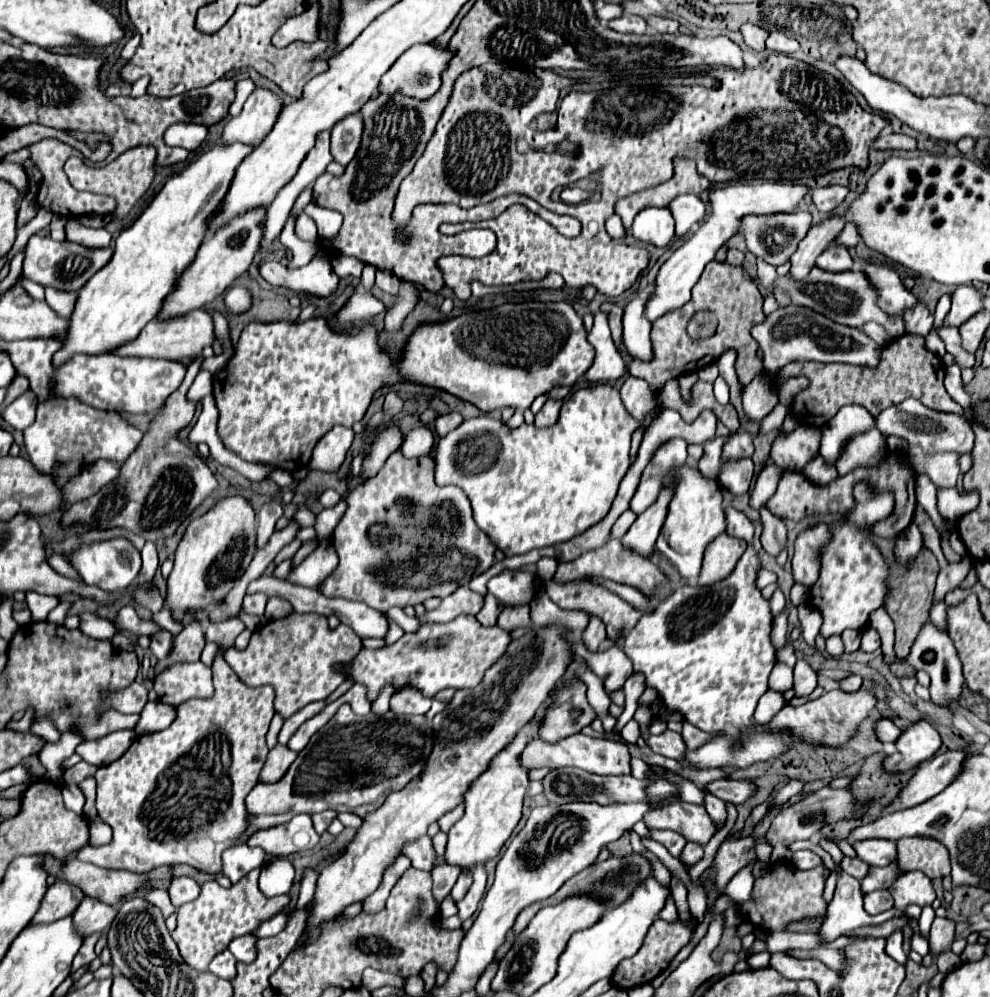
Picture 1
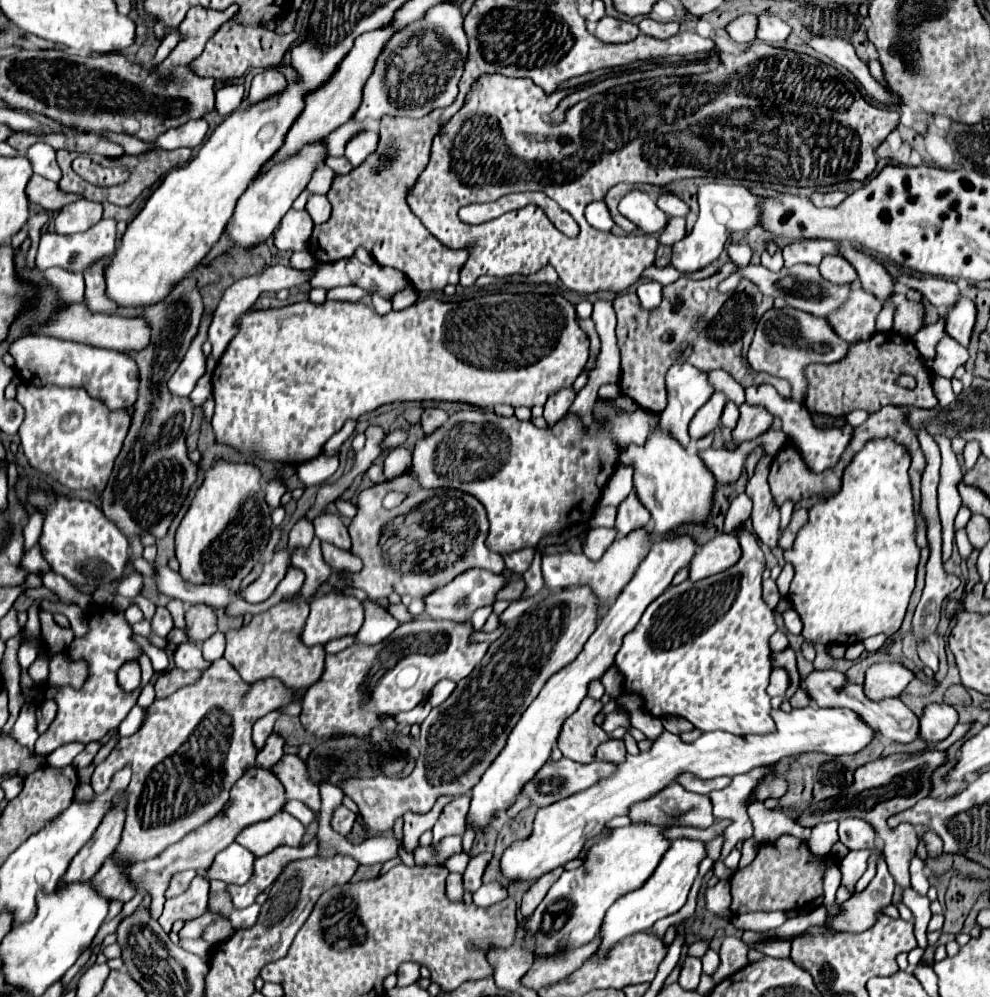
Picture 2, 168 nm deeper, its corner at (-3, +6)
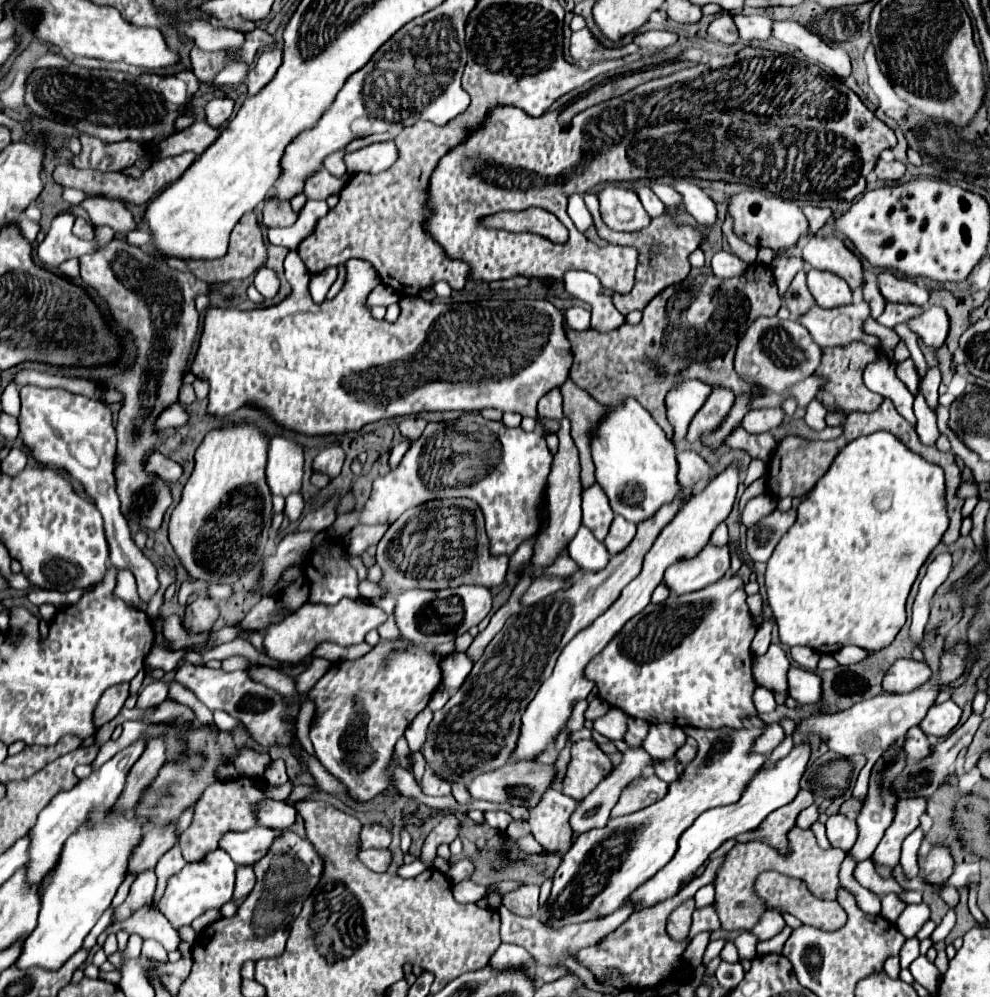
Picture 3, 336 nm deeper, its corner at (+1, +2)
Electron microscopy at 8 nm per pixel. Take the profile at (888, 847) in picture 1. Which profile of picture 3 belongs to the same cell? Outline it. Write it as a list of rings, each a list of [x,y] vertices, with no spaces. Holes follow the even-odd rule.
[[[833,814],[829,816],[825,826],[827,826],[827,838],[833,844],[833,848],[841,848],[845,852],[851,850],[859,832],[853,818],[847,818],[843,814]]]

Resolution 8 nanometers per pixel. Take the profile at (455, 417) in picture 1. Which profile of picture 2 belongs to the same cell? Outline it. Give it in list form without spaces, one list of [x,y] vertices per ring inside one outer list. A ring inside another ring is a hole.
[[[425,408],[421,414],[421,428],[425,434],[435,432],[439,426],[443,426],[443,422],[447,422],[449,414],[441,408]]]

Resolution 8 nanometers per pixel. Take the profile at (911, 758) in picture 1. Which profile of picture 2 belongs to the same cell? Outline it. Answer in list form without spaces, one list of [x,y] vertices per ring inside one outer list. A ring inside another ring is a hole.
[[[929,704],[919,720],[921,738],[927,742],[945,740],[957,724],[957,712],[949,704]]]

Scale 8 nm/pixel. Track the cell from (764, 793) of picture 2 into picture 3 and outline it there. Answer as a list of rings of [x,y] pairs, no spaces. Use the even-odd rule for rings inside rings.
[[[797,746],[789,752],[789,756],[785,756],[781,762],[777,762],[775,768],[759,772],[747,784],[747,788],[743,790],[741,798],[735,804],[727,804],[727,806],[719,806],[719,808],[711,808],[711,810],[703,812],[693,822],[693,826],[689,826],[683,832],[683,836],[679,838],[679,850],[675,852],[675,858],[669,862],[669,866],[659,870],[659,874],[655,874],[655,878],[651,878],[651,882],[645,882],[631,894],[631,898],[627,898],[627,902],[631,902],[631,906],[633,906],[633,910],[643,910],[647,906],[655,906],[655,904],[675,896],[683,886],[687,886],[695,878],[697,868],[703,866],[705,860],[709,858],[709,854],[715,852],[725,840],[737,838],[739,834],[757,828],[773,810],[789,804],[795,798],[795,794],[799,792],[799,780],[805,772],[807,760],[809,760],[809,746]]]

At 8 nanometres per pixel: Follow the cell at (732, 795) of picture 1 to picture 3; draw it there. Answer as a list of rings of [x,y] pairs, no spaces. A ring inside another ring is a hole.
[[[663,760],[661,764],[655,764],[655,774],[665,780],[665,782],[675,782],[675,778],[679,778],[679,774],[683,774],[683,764],[679,760]]]

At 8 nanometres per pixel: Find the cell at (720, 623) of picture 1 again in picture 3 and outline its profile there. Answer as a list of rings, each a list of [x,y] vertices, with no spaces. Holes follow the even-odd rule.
[[[727,572],[719,582],[711,584],[711,586],[705,586],[697,592],[689,592],[689,594],[671,594],[663,604],[649,604],[647,608],[643,608],[643,612],[639,612],[637,616],[633,616],[625,626],[623,630],[609,642],[609,646],[597,654],[589,666],[585,668],[585,676],[589,680],[593,680],[597,684],[597,690],[599,690],[599,696],[609,702],[611,706],[615,708],[621,708],[623,712],[627,712],[631,718],[641,718],[649,724],[663,724],[663,722],[669,722],[669,724],[677,724],[677,726],[693,726],[693,728],[705,728],[705,730],[719,730],[719,728],[745,728],[747,726],[747,718],[749,716],[757,716],[757,708],[753,704],[753,692],[757,688],[755,680],[753,680],[753,674],[751,674],[751,668],[753,668],[753,660],[755,656],[751,654],[751,642],[757,634],[757,624],[755,624],[755,616],[751,614],[749,606],[747,606],[747,592],[743,590],[745,588],[745,582],[739,574],[731,574]]]

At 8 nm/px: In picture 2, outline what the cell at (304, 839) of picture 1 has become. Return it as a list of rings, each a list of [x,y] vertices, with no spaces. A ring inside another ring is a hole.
[[[279,812],[269,820],[255,822],[243,828],[235,836],[235,842],[239,842],[243,848],[247,848],[253,856],[259,858],[279,846],[299,846],[303,834],[305,826],[297,818],[291,818],[291,814],[287,812]]]

